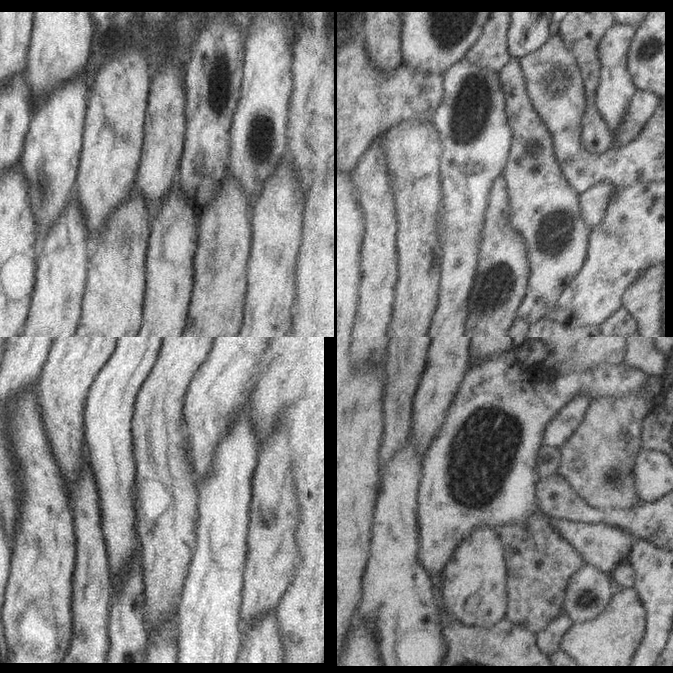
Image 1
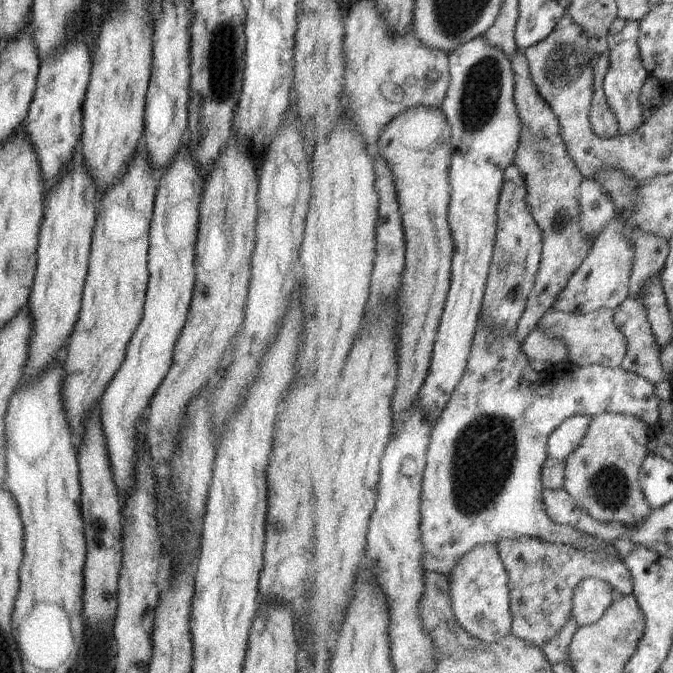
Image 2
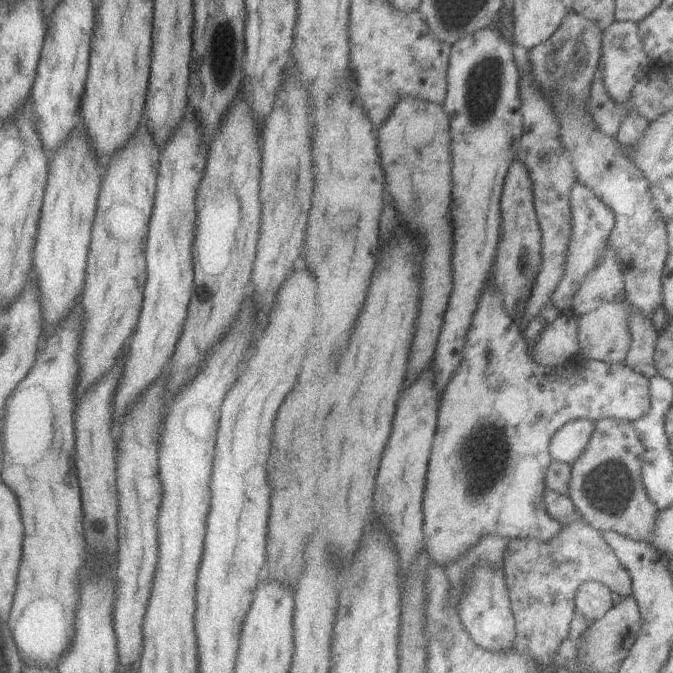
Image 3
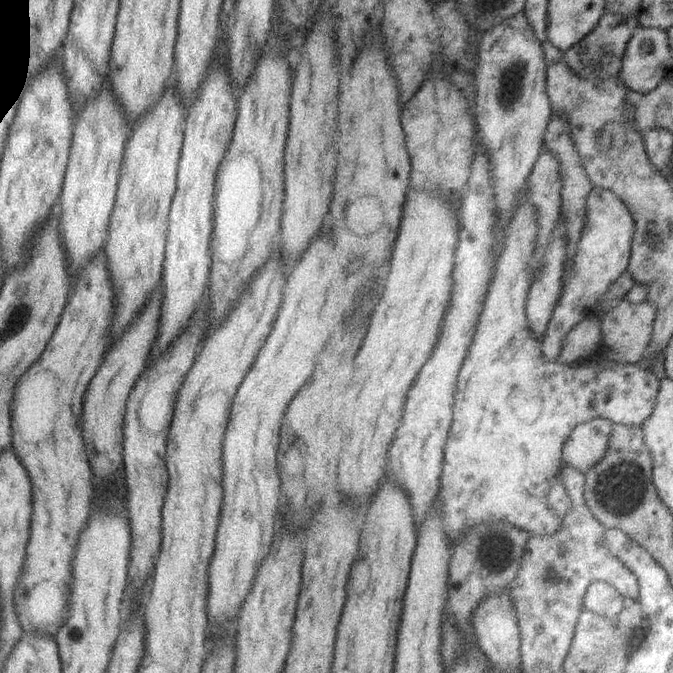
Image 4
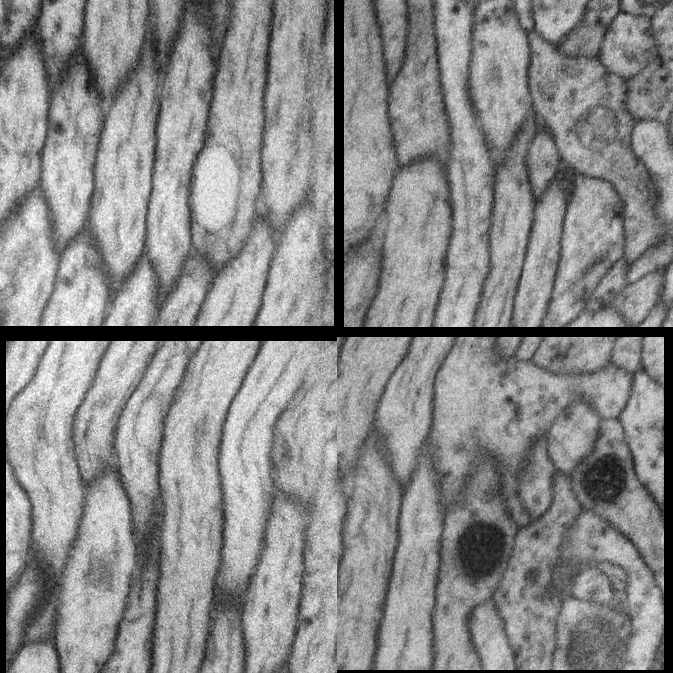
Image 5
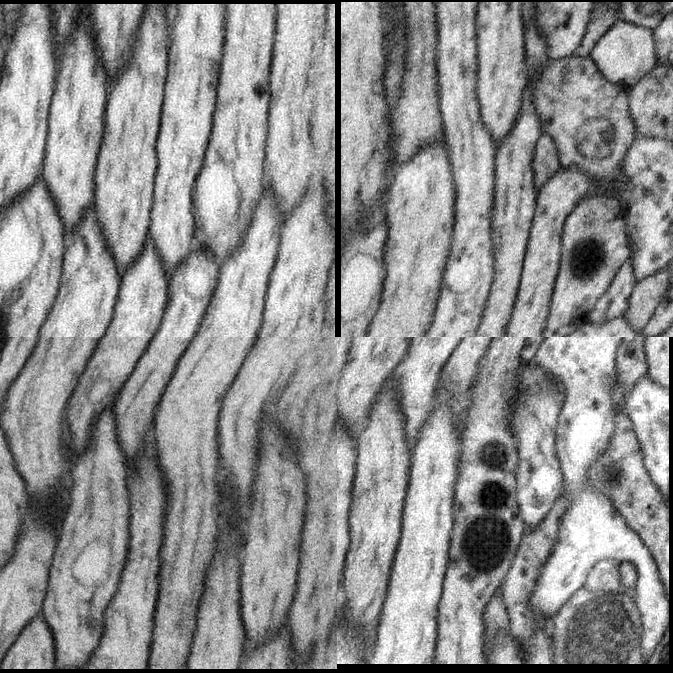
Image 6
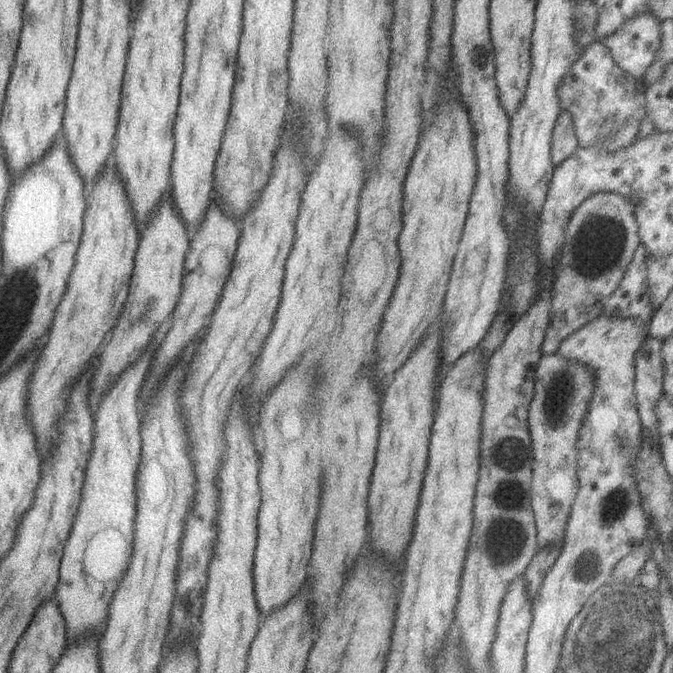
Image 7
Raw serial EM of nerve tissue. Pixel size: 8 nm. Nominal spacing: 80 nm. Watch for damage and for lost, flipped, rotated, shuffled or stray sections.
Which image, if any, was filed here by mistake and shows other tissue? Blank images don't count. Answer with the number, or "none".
none

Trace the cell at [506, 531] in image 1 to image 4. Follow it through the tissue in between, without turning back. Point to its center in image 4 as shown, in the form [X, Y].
[550, 592]

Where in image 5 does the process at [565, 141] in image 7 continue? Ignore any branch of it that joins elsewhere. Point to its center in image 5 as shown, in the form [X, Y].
[544, 161]

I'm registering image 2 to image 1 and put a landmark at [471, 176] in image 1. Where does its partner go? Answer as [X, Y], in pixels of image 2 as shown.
[479, 164]

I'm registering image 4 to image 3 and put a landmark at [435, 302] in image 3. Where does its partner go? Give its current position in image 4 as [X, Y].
[452, 299]

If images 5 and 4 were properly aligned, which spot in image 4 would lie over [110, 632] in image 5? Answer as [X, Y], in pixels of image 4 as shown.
[109, 612]

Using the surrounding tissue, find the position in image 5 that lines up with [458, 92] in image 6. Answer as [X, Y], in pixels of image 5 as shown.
[461, 81]

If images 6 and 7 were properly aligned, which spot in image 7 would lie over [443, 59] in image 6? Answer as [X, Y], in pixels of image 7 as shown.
[454, 48]

